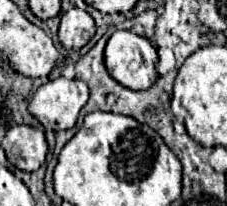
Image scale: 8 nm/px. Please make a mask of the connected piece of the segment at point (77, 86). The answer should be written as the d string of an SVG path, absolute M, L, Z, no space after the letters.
M59 76L33 92L29 112L45 126L45 130L67 130L75 126L79 110L85 106L87 98L89 88L85 82Z

